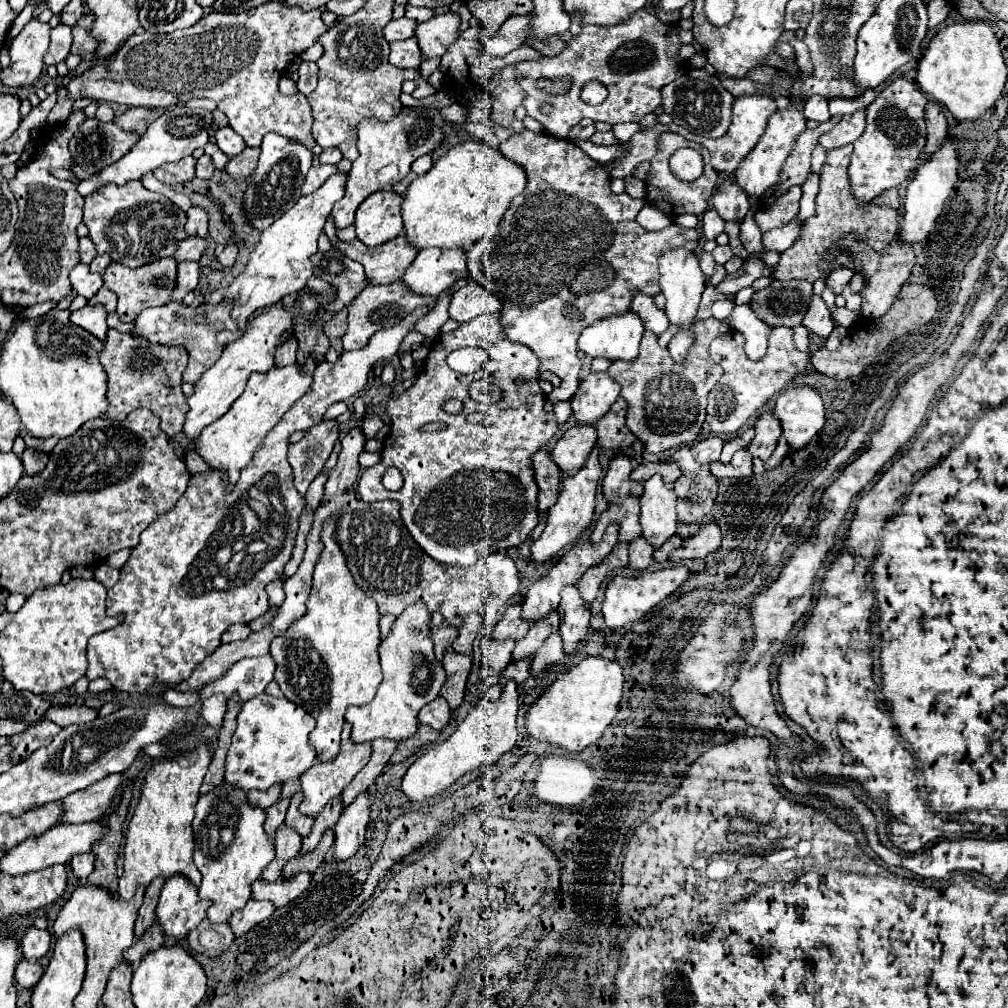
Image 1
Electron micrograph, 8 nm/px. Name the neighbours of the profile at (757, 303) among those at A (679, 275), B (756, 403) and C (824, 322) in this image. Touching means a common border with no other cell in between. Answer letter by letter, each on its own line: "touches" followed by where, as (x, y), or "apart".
A: apart
B: touches (782, 325)
C: touches (808, 308)

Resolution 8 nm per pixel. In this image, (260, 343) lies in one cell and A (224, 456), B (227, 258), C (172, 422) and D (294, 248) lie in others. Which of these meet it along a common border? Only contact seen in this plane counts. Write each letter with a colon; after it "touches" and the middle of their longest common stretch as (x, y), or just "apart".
A: touches (234, 400)
B: apart
C: touches (183, 415)
D: touches (237, 338)

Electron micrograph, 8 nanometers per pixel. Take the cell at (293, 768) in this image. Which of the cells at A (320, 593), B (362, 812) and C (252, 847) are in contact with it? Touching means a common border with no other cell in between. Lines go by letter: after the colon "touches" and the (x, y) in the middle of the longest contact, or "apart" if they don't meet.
A: touches (312, 718)
B: apart
C: touches (234, 787)

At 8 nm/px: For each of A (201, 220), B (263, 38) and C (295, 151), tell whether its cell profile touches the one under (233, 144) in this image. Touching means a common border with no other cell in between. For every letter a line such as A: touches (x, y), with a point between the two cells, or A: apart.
A: apart
B: touches (239, 135)
C: apart

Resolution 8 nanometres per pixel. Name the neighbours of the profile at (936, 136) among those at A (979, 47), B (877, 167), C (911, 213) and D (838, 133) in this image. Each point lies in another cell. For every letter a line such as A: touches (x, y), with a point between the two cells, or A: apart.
A: touches (936, 101)
B: touches (925, 126)
C: touches (938, 147)
D: apart

